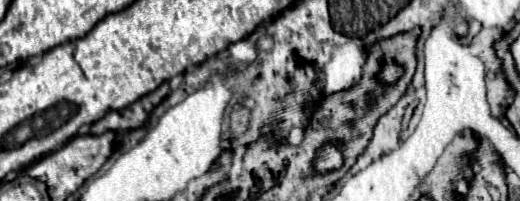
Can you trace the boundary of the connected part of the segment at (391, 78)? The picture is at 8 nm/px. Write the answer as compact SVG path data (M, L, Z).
M382 62L382 70L380 70L380 74L378 74L378 80L380 80L382 84L390 86L390 84L394 84L402 74L404 74L404 68L402 68L400 64L396 64L396 62Z

